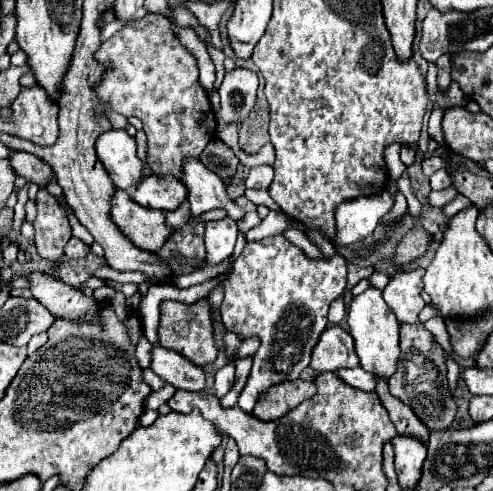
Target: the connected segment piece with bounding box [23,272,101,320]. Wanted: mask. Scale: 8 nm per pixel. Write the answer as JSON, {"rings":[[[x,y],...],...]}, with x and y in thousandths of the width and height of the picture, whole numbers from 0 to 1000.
{"rings":[[[51,554],[51,566],[63,570],[67,603],[108,640],[140,652],[197,652],[193,635],[201,631],[205,615],[189,603],[164,599],[156,587],[136,582],[108,562],[83,558],[83,554]]]}

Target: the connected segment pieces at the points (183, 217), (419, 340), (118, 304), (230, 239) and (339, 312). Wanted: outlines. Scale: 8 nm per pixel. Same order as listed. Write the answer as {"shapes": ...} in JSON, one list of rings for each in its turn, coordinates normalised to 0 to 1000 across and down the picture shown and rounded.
{"shapes":[[[[375,407],[371,420],[363,420],[359,428],[351,428],[351,432],[335,432],[339,452],[343,452],[347,460],[355,460],[355,464],[367,464],[367,460],[383,448],[383,440],[387,440],[387,428],[383,428],[383,411],[379,411],[379,407]]],[[[817,660],[813,664],[813,729],[809,754],[789,770],[793,807],[826,823],[846,851],[874,876],[907,876],[923,855],[923,819],[907,786],[907,745],[903,717],[878,692],[878,680],[866,676],[854,660]]],[[[235,593],[235,603],[225,613],[225,617],[233,631],[233,637],[237,640],[237,646],[249,656],[249,652],[254,652],[254,648],[260,644],[256,633],[254,603],[243,593]]],[[[469,444],[432,448],[416,456],[416,505],[420,538],[444,538],[473,517],[485,464]]],[[[684,607],[680,615],[671,615],[671,627],[667,627],[667,656],[671,656],[671,660],[684,660],[684,656],[698,646],[700,619],[696,607]]]]}

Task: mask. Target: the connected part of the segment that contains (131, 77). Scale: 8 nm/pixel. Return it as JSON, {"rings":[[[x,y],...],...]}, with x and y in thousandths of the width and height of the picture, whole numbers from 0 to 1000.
{"rings":[[[298,29],[286,41],[254,49],[201,102],[201,126],[225,126],[225,143],[201,167],[201,200],[217,200],[217,212],[262,236],[278,236],[290,248],[298,273],[298,334],[314,354],[351,354],[371,367],[371,330],[379,322],[404,322],[412,301],[436,281],[440,244],[420,187],[404,171],[404,143],[396,114],[359,81],[343,41],[327,29]]]}

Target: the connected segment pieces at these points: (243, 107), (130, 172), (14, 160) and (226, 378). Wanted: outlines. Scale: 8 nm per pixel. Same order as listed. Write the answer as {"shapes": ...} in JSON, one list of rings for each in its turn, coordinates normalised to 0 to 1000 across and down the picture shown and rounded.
{"shapes":[[[[477,138],[456,151],[440,191],[448,196],[444,248],[489,248],[513,224],[521,200],[521,151],[501,138]]],[[[225,265],[201,277],[197,318],[241,387],[266,387],[286,367],[290,330],[278,322],[274,281],[254,265]]],[[[30,310],[18,330],[34,358],[47,358],[55,371],[95,379],[108,367],[108,342],[59,310]]],[[[460,737],[436,766],[436,807],[452,811],[452,802],[460,802],[460,794],[469,794],[477,774],[477,737]]]]}

